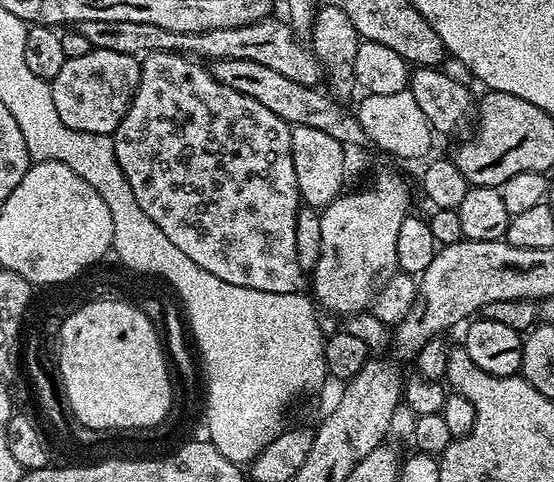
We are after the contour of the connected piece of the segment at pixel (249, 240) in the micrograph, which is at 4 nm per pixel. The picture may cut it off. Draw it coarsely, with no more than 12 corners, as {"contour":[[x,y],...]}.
{"contour":[[151,52],[112,133],[140,210],[232,286],[305,293],[291,125]]}

